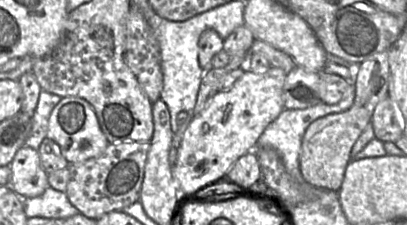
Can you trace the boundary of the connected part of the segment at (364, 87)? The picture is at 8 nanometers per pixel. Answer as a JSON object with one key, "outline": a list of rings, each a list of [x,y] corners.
{"outline":[[[388,50],[377,53],[354,67],[355,100],[350,109],[331,114],[312,122],[305,131],[301,144],[300,172],[303,179],[317,188],[338,192],[343,183],[352,148],[367,126],[379,101],[388,96],[390,66]]]}

